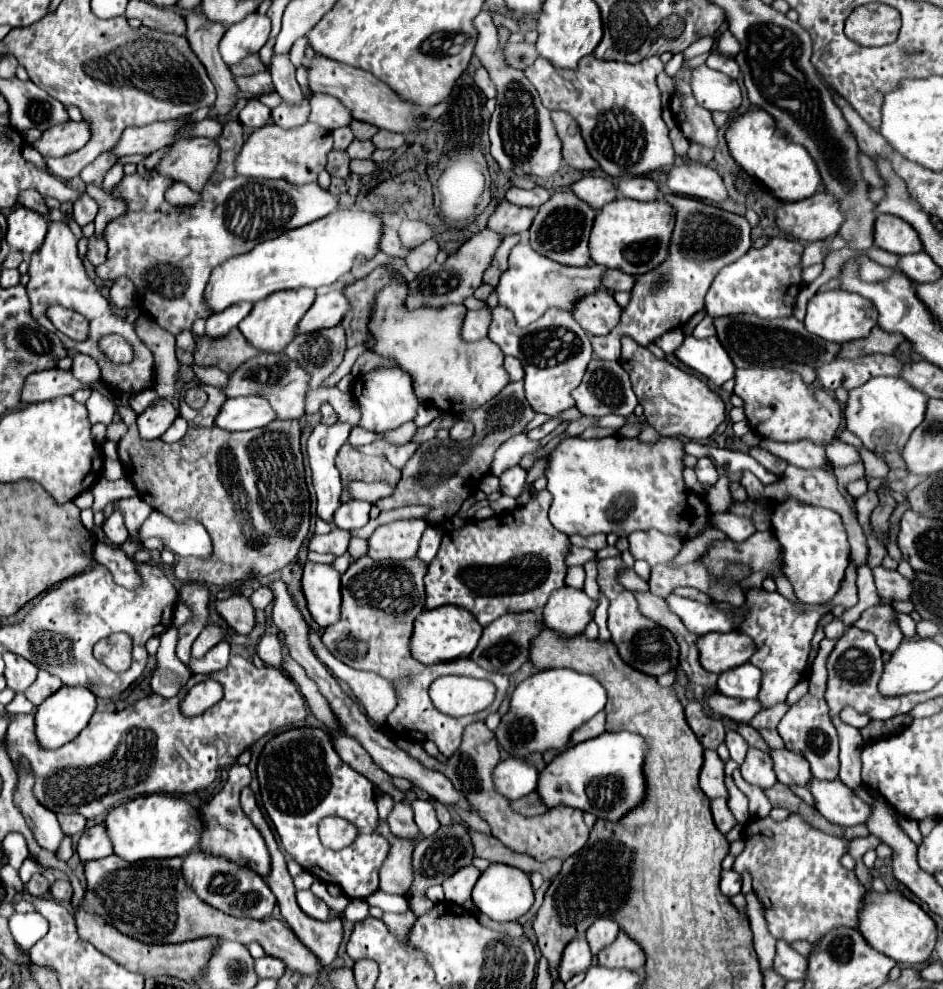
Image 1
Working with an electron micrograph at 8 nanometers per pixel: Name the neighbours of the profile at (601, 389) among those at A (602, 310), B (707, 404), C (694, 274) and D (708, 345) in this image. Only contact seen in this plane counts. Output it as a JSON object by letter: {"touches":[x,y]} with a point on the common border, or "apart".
{"A":"apart","B":{"touches":[629,380]},"C":{"touches":[609,359]},"D":"apart"}

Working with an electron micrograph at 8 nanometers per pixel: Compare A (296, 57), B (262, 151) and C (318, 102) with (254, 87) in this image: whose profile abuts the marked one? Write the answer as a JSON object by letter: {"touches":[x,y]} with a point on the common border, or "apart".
{"A":"apart","B":"apart","C":"apart"}

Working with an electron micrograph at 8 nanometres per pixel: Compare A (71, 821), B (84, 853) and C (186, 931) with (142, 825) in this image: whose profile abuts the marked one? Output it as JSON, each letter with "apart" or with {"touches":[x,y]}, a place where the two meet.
{"A":"apart","B":{"touches":[108,835]},"C":{"touches":[145,859]}}

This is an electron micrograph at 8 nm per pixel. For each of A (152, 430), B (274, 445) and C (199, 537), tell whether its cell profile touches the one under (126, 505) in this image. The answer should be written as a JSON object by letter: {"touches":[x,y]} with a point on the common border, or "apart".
{"A":"apart","B":{"touches":[146,502]},"C":{"touches":[142,523]}}

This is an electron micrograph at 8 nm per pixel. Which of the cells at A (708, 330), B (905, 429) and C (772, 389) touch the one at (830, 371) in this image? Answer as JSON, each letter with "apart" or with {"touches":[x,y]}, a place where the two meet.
{"A":"apart","B":{"touches":[870,379]},"C":{"touches":[822,387]}}

